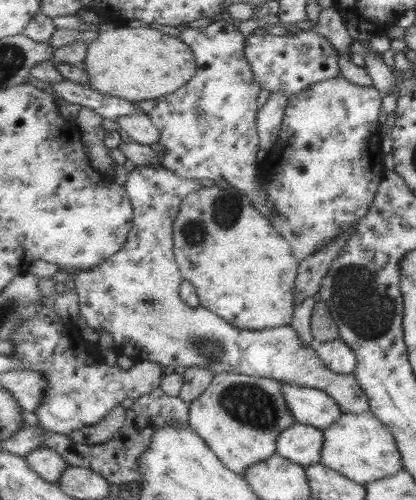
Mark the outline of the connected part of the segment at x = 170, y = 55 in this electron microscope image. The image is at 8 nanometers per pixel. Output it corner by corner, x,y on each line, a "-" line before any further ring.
146,27
110,29
100,32
88,46
84,67
90,74
90,85
102,93
134,101
158,100
184,87
196,75
198,64
190,44
180,37

